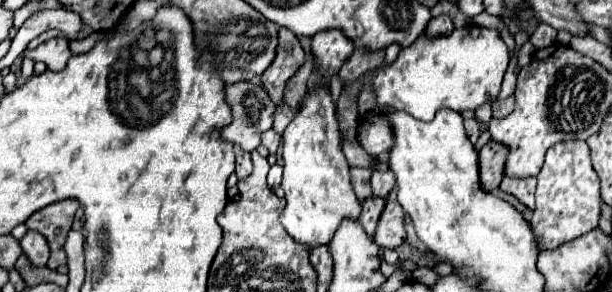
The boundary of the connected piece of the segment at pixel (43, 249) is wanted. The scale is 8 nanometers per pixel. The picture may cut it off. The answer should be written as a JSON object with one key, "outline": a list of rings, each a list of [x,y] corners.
{"outline":[[[27,231],[27,235],[21,239],[21,247],[25,251],[25,255],[29,257],[29,261],[35,267],[45,267],[49,261],[49,243],[41,233],[35,231]]]}

